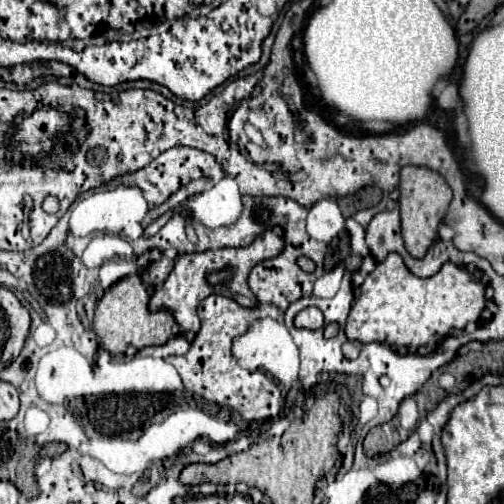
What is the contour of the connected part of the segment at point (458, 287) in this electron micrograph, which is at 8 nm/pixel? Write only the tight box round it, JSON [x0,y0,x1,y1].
[345,253,485,347]

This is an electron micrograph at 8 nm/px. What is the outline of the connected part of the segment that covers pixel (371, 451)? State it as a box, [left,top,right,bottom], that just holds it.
[363,422,399,457]

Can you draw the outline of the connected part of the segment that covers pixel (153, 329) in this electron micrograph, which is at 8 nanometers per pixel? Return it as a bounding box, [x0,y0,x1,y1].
[93,275,179,355]

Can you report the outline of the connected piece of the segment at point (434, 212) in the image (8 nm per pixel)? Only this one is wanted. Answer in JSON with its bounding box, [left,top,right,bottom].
[399,165,453,259]

